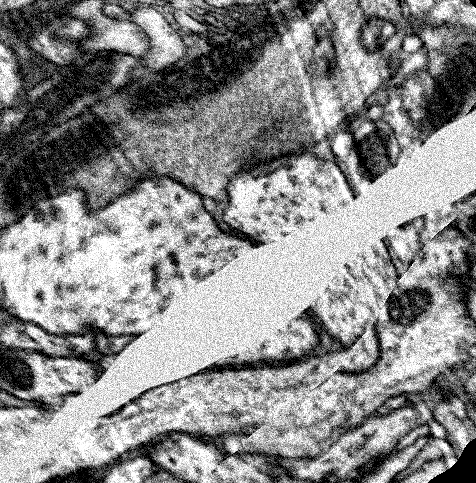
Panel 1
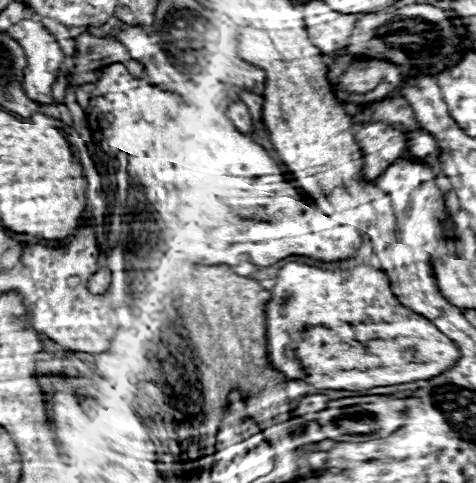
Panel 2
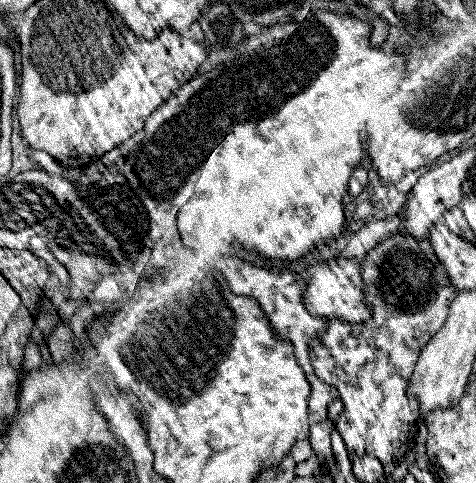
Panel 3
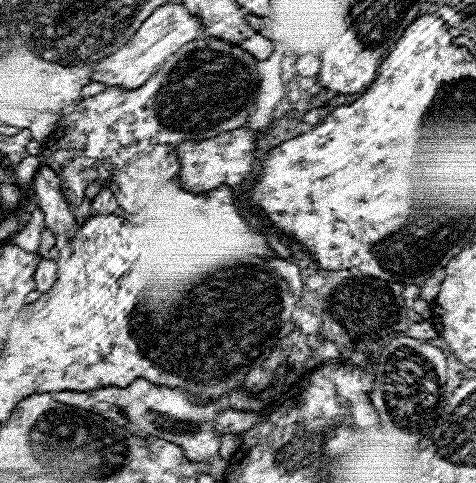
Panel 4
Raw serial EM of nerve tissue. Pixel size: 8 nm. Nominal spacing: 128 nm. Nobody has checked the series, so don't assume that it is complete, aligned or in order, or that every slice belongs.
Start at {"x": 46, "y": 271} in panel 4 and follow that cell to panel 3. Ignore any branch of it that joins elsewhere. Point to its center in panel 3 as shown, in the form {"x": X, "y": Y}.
{"x": 282, "y": 476}

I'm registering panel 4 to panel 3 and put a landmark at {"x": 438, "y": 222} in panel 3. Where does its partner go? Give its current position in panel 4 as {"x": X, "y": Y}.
{"x": 262, "y": 48}

